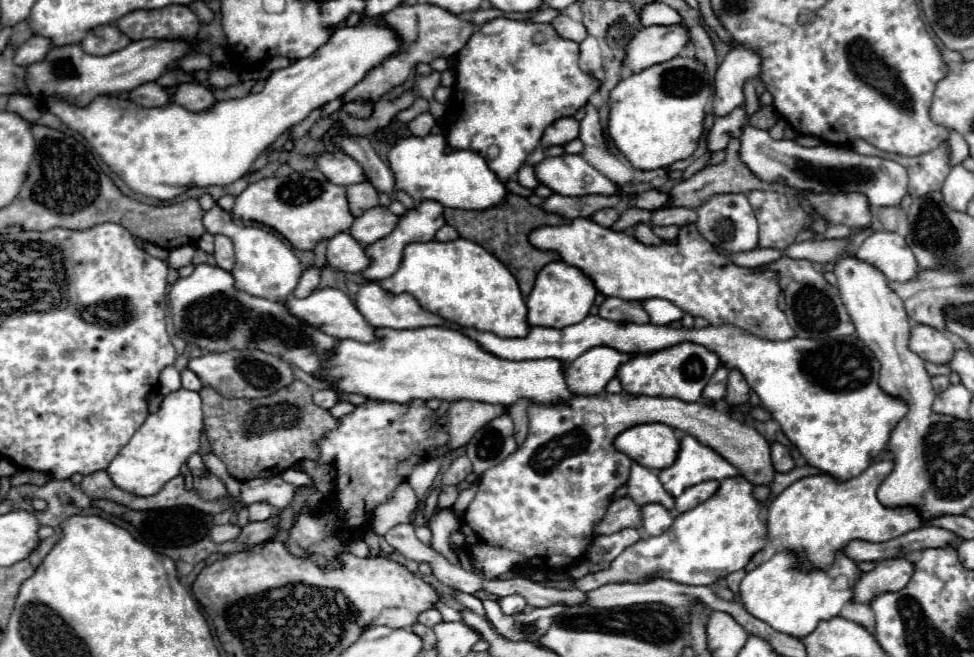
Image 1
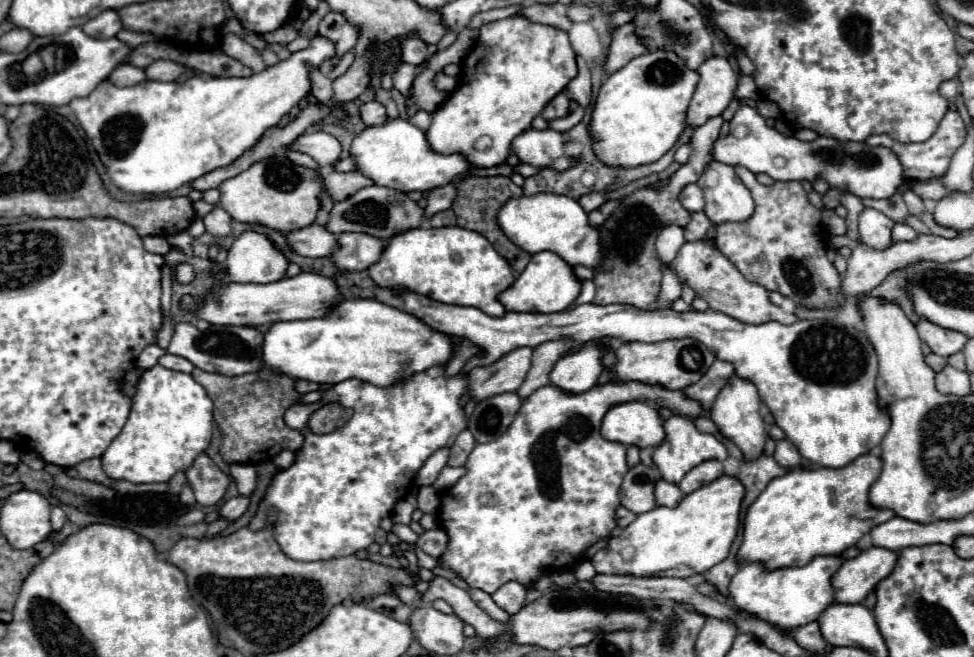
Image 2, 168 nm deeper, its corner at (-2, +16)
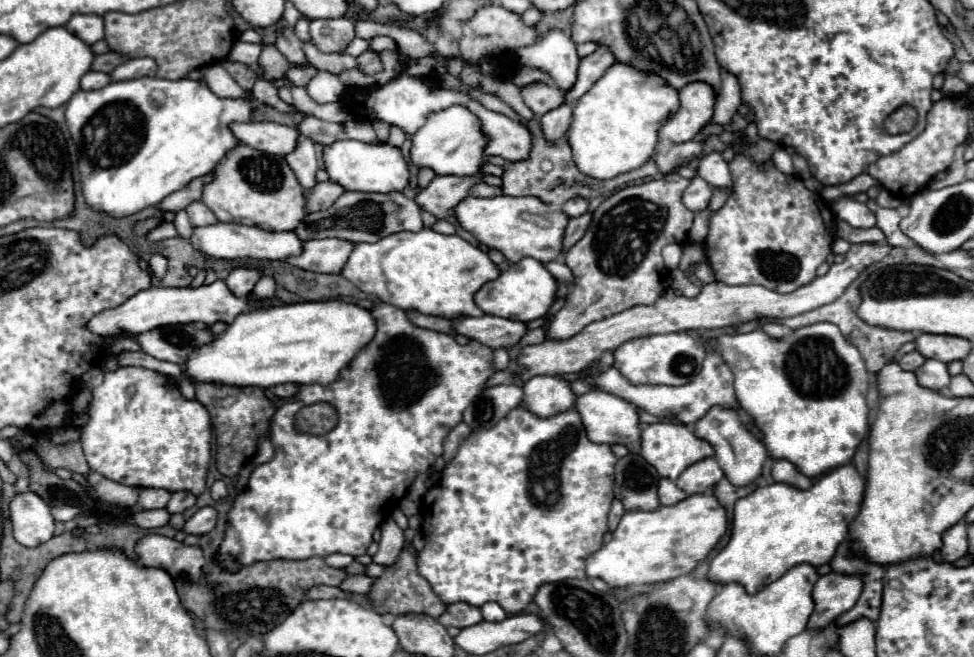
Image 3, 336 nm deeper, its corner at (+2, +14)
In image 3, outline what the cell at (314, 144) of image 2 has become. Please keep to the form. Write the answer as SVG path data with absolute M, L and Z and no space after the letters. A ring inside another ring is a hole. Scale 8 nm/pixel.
M248 122L248 124L232 124L234 136L266 154L288 156L298 146L298 130L280 126L274 122Z

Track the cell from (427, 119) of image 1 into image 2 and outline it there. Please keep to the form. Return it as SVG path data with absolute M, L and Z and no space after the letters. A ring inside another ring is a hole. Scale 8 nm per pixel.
M366 102L360 106L360 118L366 126L380 126L388 120L386 116L386 110L382 104L378 102Z

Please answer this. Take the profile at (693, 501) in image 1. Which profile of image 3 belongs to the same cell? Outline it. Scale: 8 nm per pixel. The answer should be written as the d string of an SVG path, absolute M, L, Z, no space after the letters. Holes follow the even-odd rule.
M704 458L704 460L692 464L690 468L686 468L678 476L676 486L680 490L684 490L686 494L698 494L698 492L708 492L722 478L724 478L724 472L722 472L720 464L716 462L716 458Z

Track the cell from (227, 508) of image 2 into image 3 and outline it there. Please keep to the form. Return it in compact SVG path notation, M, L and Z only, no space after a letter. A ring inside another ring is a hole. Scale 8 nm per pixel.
M206 506L202 510L198 510L186 524L184 530L190 534L208 534L218 522L218 512L212 506Z

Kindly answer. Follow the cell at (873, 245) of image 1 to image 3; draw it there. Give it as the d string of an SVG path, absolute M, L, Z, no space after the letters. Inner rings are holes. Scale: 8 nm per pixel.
M844 196L834 202L832 212L836 218L848 222L854 228L872 228L876 224L876 216L870 212L870 208L862 202L852 200L850 196Z

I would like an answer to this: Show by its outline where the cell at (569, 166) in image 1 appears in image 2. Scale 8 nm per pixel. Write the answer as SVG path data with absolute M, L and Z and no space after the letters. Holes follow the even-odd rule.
M528 128L512 142L512 152L520 162L526 162L534 168L568 168L572 158L564 154L564 136L550 128L534 130Z

